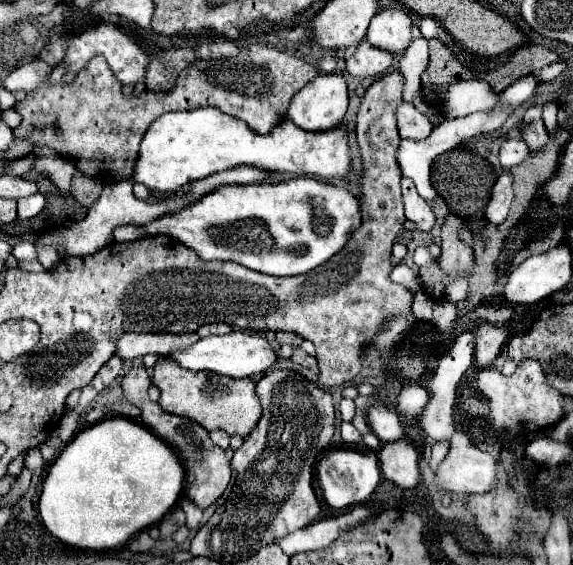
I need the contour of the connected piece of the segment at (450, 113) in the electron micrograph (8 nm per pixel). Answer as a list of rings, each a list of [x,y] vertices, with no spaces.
[[[458,81],[444,91],[442,111],[448,119],[466,117],[476,111],[488,111],[498,99],[500,95],[492,93],[486,81]]]

